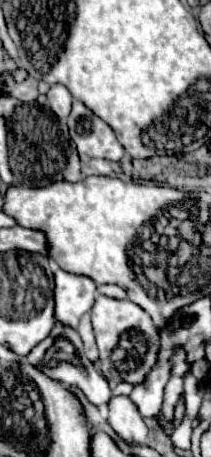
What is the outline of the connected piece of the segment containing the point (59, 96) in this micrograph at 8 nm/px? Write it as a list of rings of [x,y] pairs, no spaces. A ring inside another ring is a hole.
[[[53,85],[47,93],[47,101],[49,101],[49,107],[51,111],[57,115],[57,117],[67,117],[69,111],[71,111],[71,93],[63,87],[63,85]]]

